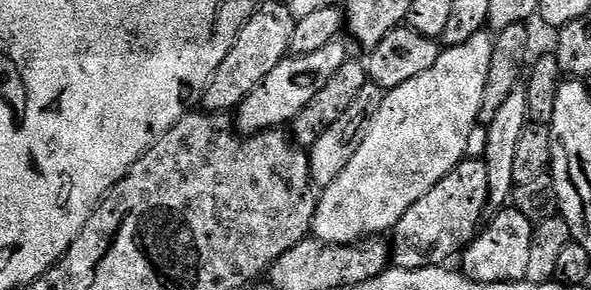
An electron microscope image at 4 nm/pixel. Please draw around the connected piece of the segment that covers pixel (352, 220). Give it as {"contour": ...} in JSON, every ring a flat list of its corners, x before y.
{"contour":[[482,32,471,36,471,40,467,40,467,44,442,49,439,60,435,60,435,65,427,68,427,72,415,76,415,80,407,80,407,84,399,84,399,88,386,93,379,112,375,112,375,120,369,122,369,130,365,133,363,144,359,144,355,156,351,156,351,164,347,164,347,168,343,168,343,172,339,172,339,176,330,186,326,186,320,191,311,231,312,237,318,238,319,241,327,244,351,244,352,242,360,242,363,238,384,235,386,232,392,231,403,216,403,212,407,212,407,208,411,208,411,204,415,204,415,200,427,196,427,192,431,192,431,188,435,188,435,184,439,184,439,180,443,180,443,176,447,176,451,171,457,169,462,158,467,155,467,140,473,129,479,125,481,105,483,104,483,88,487,88,487,72,491,68,493,39,494,35,492,33]]}

